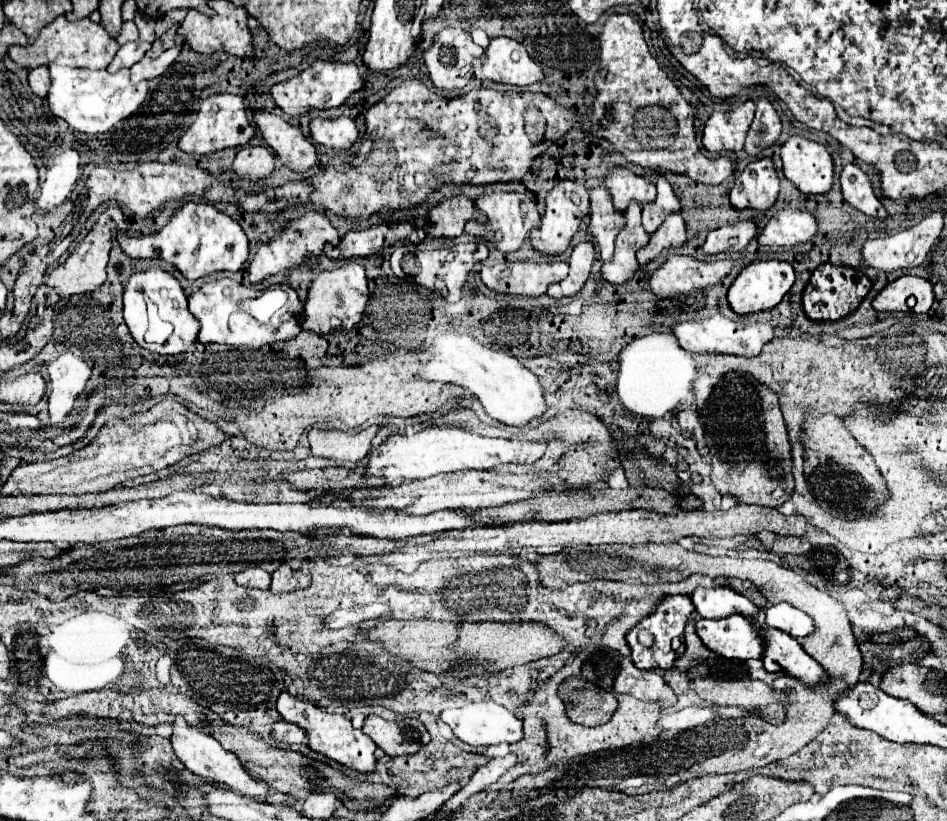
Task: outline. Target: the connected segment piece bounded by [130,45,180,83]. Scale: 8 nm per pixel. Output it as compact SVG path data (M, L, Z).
M174 45L174 47L166 49L160 57L154 57L154 59L142 57L138 63L134 63L130 67L130 81L138 83L142 79L154 79L154 77L162 75L168 69L168 65L174 63L174 59L178 57L178 53L180 53L180 47Z

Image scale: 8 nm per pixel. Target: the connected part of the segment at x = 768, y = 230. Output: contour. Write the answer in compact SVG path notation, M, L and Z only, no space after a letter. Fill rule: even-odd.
M780 209L762 229L760 245L798 245L806 243L816 233L816 219L802 209Z

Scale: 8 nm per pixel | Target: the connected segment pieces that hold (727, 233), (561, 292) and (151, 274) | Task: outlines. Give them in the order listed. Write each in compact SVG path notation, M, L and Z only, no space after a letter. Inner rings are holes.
M752 219L736 221L726 227L718 227L708 233L706 243L704 243L704 253L720 253L720 251L742 251L750 239L756 235L756 225Z
M580 241L568 259L568 265L570 265L568 277L564 281L552 283L548 287L548 295L566 297L566 295L578 293L590 275L592 261L594 261L594 245L590 241Z
M152 265L144 271L136 271L134 275L130 275L128 285L124 289L124 321L126 321L134 341L140 347L156 351L160 355L178 355L178 353L188 351L188 347L196 341L196 335L198 335L198 321L188 311L188 301L186 301L184 289L180 287L178 279L172 273L160 269L158 265ZM148 305L156 307L158 317L172 325L172 333L168 333L168 351L158 351L156 345L146 343L146 339L144 339L146 329L148 329Z

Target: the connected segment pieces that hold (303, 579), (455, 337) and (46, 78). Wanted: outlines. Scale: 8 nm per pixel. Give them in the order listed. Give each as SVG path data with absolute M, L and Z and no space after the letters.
M282 563L272 573L272 585L270 585L270 589L274 593L286 593L286 591L292 591L292 589L308 587L308 585L310 585L310 573L304 573L302 569L294 571L294 569L290 569L288 563Z
M446 331L434 337L434 351L424 366L424 378L466 387L486 409L486 413L506 425L520 427L546 411L544 391L536 375L528 371L516 357L496 351L472 335Z
M40 65L40 69L30 69L28 71L28 83L32 87L32 91L38 97L46 97L48 89L50 89L50 75L48 75L48 67Z

